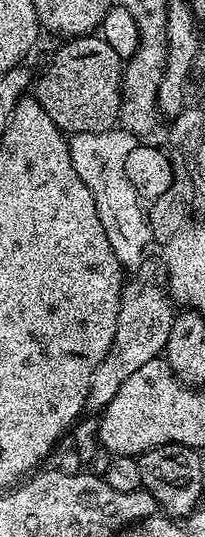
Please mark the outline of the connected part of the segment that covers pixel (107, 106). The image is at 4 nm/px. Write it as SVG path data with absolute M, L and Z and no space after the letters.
M101 35L69 38L37 78L36 96L40 107L48 111L48 119L67 135L107 133L118 125L123 68L124 59L108 47Z

